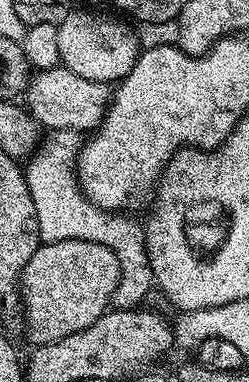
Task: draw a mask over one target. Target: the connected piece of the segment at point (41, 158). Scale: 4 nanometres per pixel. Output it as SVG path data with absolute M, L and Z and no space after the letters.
M53 128L36 145L36 151L27 157L23 165L26 186L37 210L37 224L43 243L62 242L64 239L80 239L98 243L114 252L120 263L120 277L112 294L111 303L117 308L137 309L144 298L154 290L152 267L148 247L144 244L141 221L128 214L113 214L103 208L95 208L80 190L76 179L76 158L84 146L85 137L74 130Z

